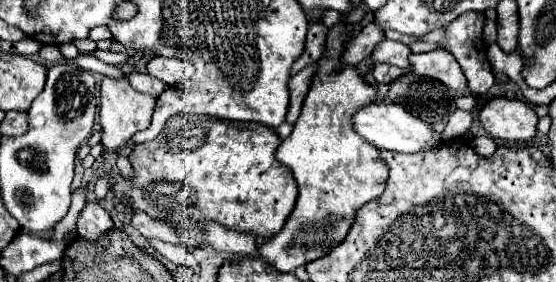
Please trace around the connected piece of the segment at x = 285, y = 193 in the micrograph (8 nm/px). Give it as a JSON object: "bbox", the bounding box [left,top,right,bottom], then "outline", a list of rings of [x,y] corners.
{"bbox":[112,113,298,237],"outline":[[[180,113],[166,121],[156,139],[134,145],[134,151],[130,153],[134,177],[126,179],[118,175],[112,193],[122,205],[130,205],[134,211],[144,211],[154,219],[164,219],[166,223],[172,223],[172,217],[180,215],[200,227],[214,221],[222,227],[250,233],[254,237],[274,237],[284,227],[298,197],[292,173],[274,157],[278,145],[280,137],[276,131],[260,123],[228,123],[206,115]]]}

